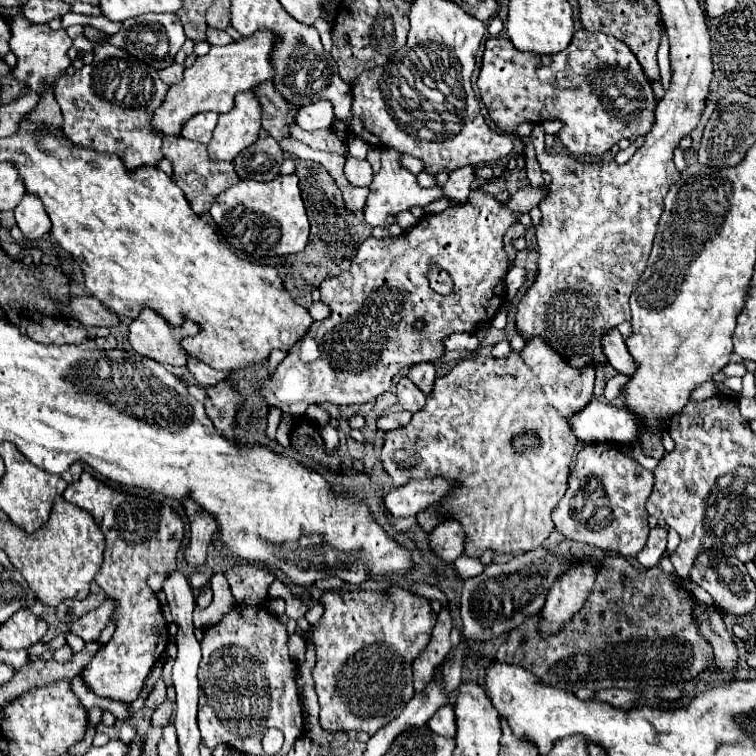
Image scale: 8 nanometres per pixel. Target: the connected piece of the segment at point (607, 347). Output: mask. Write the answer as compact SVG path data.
M611 329L605 337L603 337L603 353L607 355L609 363L625 375L633 375L633 359L629 359L629 351L625 347L625 341L621 337L621 333L615 329Z

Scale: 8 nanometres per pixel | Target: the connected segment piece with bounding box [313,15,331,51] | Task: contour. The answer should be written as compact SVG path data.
M327 15L325 17L319 17L315 23L313 23L313 27L319 31L319 35L321 35L321 41L323 41L323 47L325 47L325 51L329 51L331 49L331 23L329 23L331 19L327 19Z

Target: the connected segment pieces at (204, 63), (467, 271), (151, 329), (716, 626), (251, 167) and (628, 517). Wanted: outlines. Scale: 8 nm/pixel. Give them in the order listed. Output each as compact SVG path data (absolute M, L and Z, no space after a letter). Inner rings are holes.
M257 31L251 37L243 37L225 47L211 47L211 51L185 69L181 83L169 87L169 93L161 107L153 113L153 131L161 135L181 135L181 127L189 117L201 111L227 113L233 109L233 97L241 91L249 91L257 83L273 77L271 69L271 47L273 35L269 31Z
M523 187L515 193L515 203L501 203L493 193L485 189L471 191L467 203L459 207L449 207L439 215L423 215L419 223L403 231L399 237L369 237L363 241L363 249L359 255L361 267L351 275L351 295L361 309L347 309L347 271L337 277L325 279L321 289L321 301L329 305L331 315L323 321L315 321L309 327L309 333L297 343L287 357L277 365L273 375L267 375L259 389L261 397L269 407L277 407L283 413L305 415L309 405L319 403L335 403L335 405L363 405L377 399L381 393L389 391L391 379L401 367L415 365L421 361L435 361L443 351L443 337L451 333L473 333L479 325L491 321L499 311L505 299L505 275L507 275L507 255L503 251L503 235L505 231L517 223L519 215L529 213L539 201L547 195L547 191L539 191L533 187ZM437 239L449 243L449 247L437 247ZM437 265L447 271L453 279L453 291L449 295L437 295L429 287L429 267ZM415 319L425 319L427 325L423 331L415 331Z
M151 309L141 311L141 317L133 319L129 325L129 345L143 357L149 357L167 367L183 367L187 363L187 353L181 349L179 341L187 335L195 335L197 325L185 321L181 329L173 329L167 321Z
M693 599L693 613L691 615L695 615L695 623L697 623L699 633L713 647L715 665L719 669L723 669L725 673L731 673L737 665L737 651L735 651L735 643L733 643L729 631L725 629L723 617L717 611L717 607Z
M261 129L259 139L249 149L241 151L233 161L239 179L255 179L255 181L275 179L279 175L281 163L283 151L265 129Z
M615 443L585 445L569 475L569 489L553 511L555 529L573 541L595 545L623 557L635 557L649 535L645 503L653 489L653 471L641 467Z

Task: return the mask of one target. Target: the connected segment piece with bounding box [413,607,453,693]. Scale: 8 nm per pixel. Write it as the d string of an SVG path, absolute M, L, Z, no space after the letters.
M443 607L441 613L437 615L437 625L433 627L429 645L425 647L425 651L421 651L421 655L413 663L413 687L415 687L415 693L419 693L421 689L425 689L429 685L433 669L449 653L449 649L451 649L451 645L449 645L451 629L453 629L453 625L451 625L451 617L449 617L449 609Z

